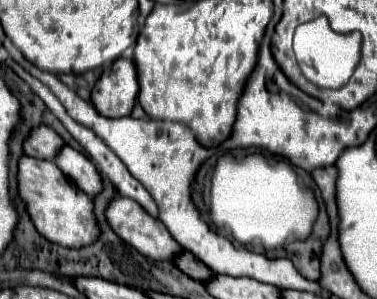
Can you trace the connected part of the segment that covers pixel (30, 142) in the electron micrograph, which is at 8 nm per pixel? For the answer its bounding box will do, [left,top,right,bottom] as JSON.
[22,125,64,159]

